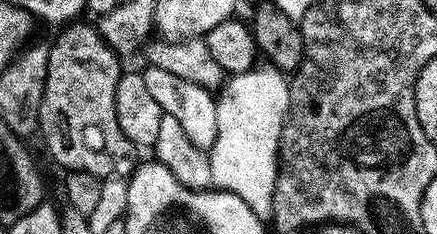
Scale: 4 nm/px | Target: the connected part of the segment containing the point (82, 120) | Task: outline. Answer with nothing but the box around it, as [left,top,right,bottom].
[39,21,133,177]

